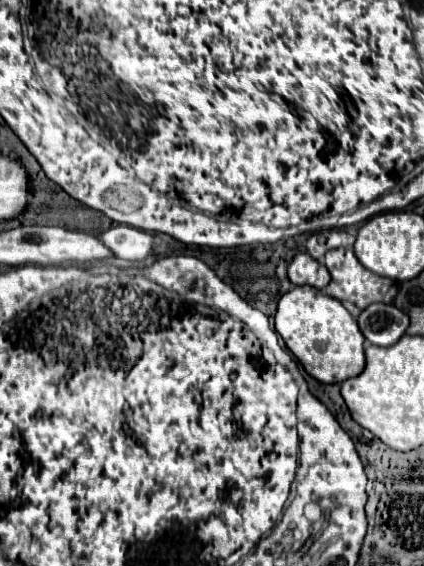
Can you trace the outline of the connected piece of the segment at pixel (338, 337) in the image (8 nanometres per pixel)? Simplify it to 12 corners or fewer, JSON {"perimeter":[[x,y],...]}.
{"perimeter":[[281,296],[275,330],[323,384],[359,376],[365,338],[339,300]]}

